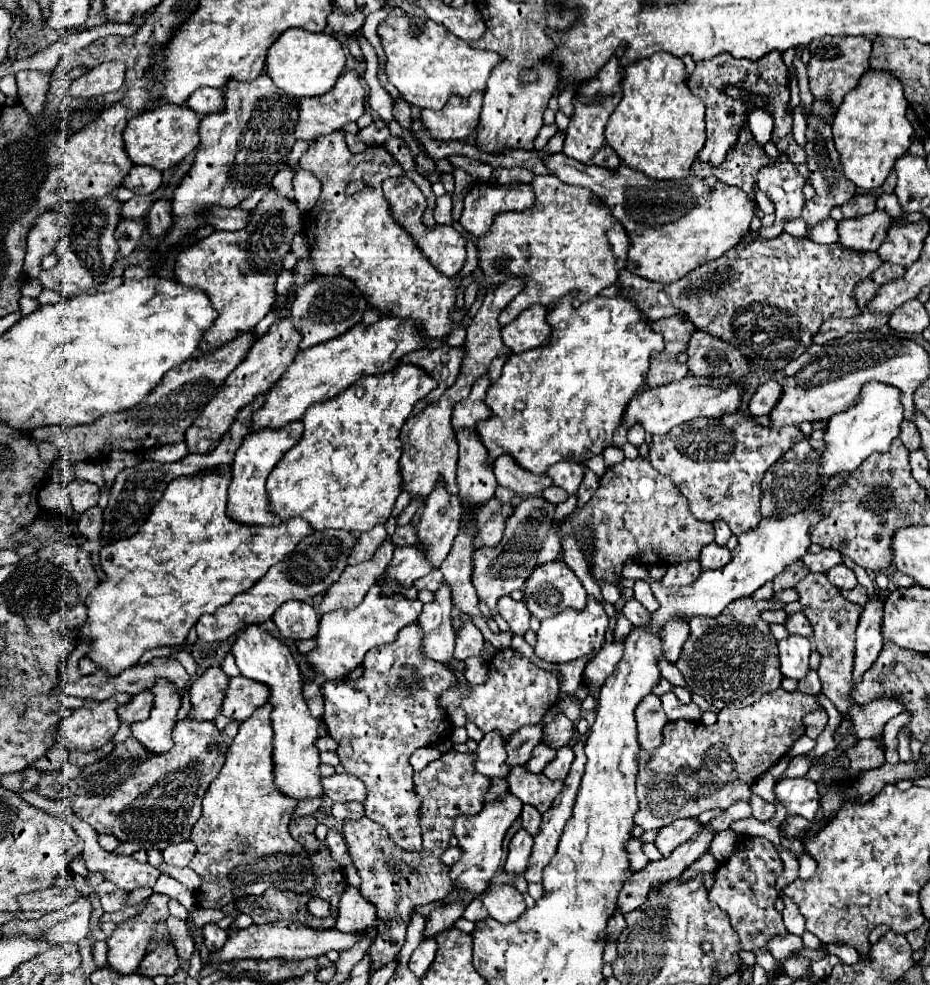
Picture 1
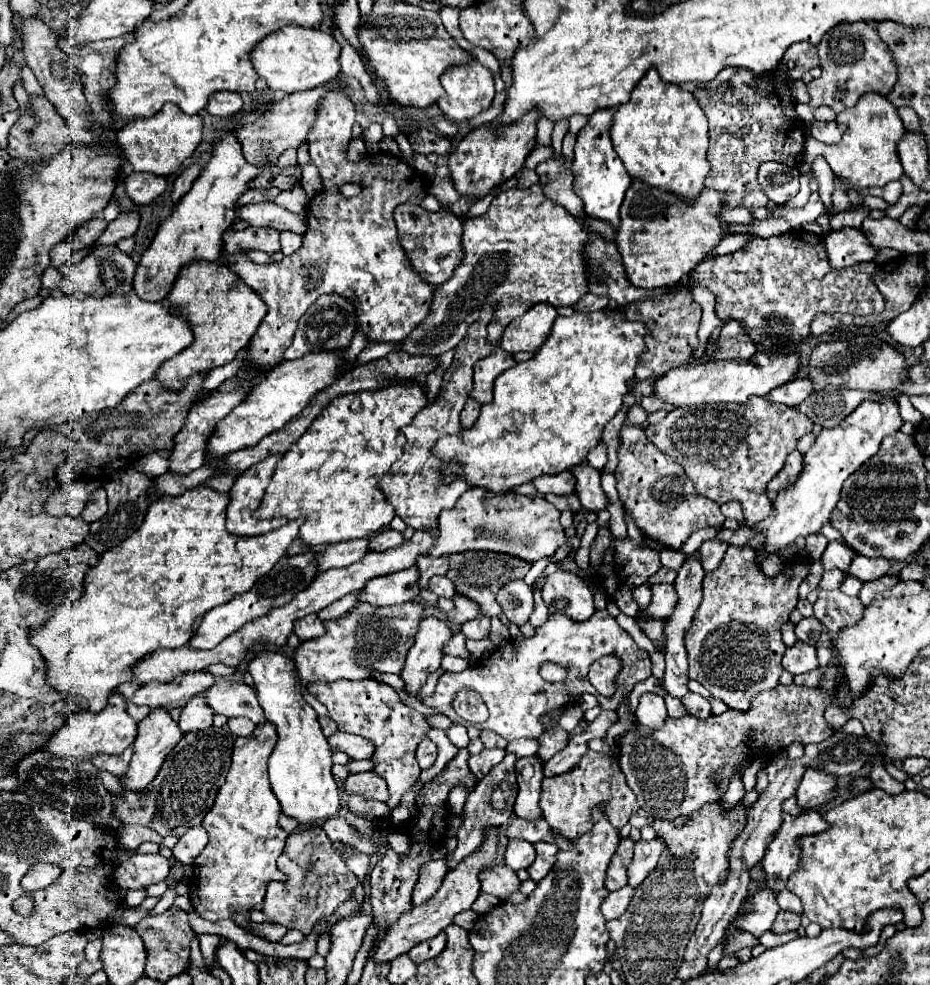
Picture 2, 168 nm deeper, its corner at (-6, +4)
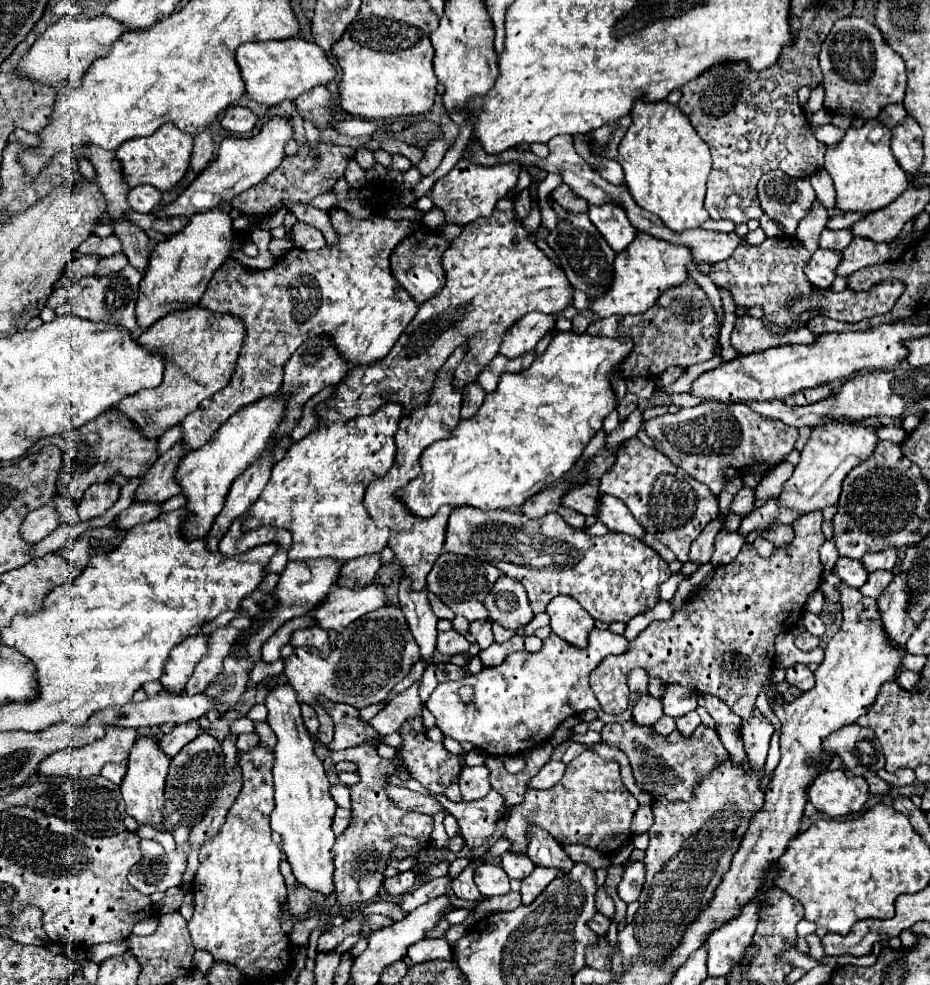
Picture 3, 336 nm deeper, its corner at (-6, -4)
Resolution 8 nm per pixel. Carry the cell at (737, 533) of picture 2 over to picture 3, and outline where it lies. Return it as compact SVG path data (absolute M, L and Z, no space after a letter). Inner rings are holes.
M771 499L765 507L759 507L759 509L753 509L747 517L743 517L741 521L741 527L739 527L739 533L743 537L747 537L751 531L763 531L771 525L791 525L793 523L793 517L791 513L783 513L783 517L779 517L777 509L775 509L775 499Z

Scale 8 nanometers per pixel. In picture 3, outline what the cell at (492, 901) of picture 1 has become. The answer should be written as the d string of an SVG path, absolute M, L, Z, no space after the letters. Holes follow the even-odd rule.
M491 863L479 865L479 869L475 871L475 883L483 897L499 897L509 893L509 875L501 867Z

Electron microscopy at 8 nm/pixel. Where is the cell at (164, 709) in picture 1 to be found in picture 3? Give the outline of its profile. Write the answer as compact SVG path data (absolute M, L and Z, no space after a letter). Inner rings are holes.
M145 735L135 741L129 755L129 769L121 783L121 795L125 799L127 813L137 819L141 825L155 825L163 821L161 809L163 809L163 789L165 789L165 777L169 767L169 755L161 749L159 739L155 735Z

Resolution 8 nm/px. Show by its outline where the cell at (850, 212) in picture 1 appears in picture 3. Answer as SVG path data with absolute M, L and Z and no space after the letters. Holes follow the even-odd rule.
M823 229L819 245L821 245L821 247L825 247L825 249L843 251L851 241L853 241L853 233L851 233L851 229L839 229L839 231Z

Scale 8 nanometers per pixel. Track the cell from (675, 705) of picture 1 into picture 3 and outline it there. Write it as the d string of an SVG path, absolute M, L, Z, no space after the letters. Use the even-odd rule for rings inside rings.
M665 715L665 717L661 717L661 719L653 725L653 729L655 729L655 733L659 733L659 735L669 735L669 733L673 733L673 731L677 729L677 725L675 725L675 719L673 719L673 717Z

